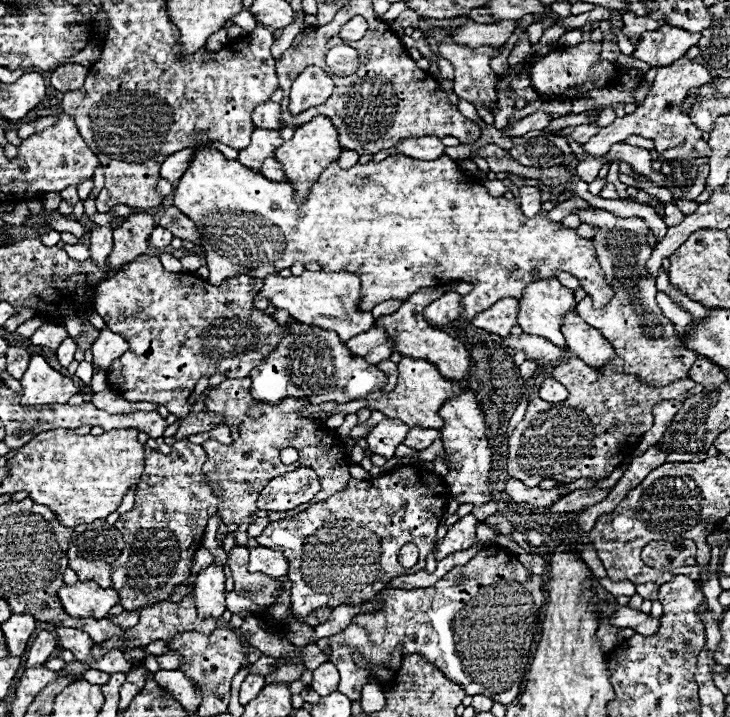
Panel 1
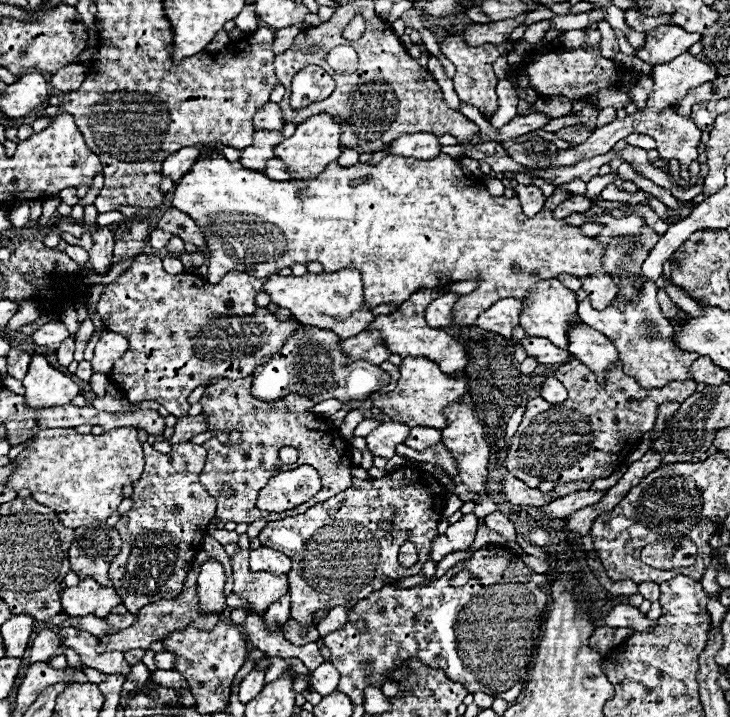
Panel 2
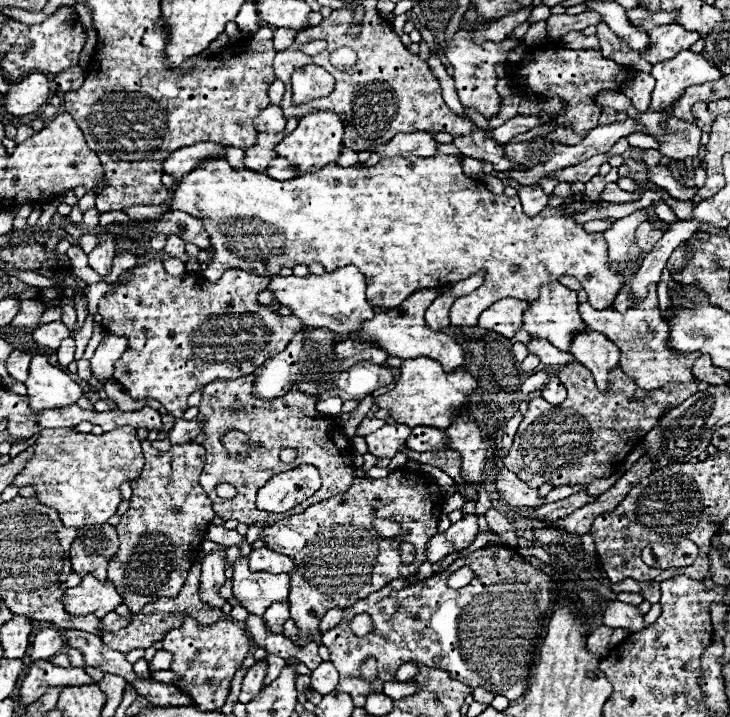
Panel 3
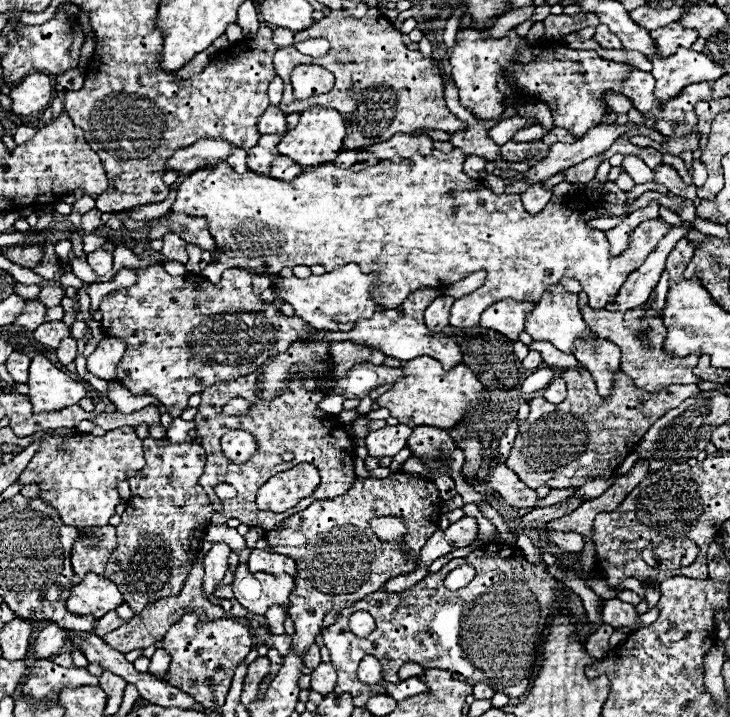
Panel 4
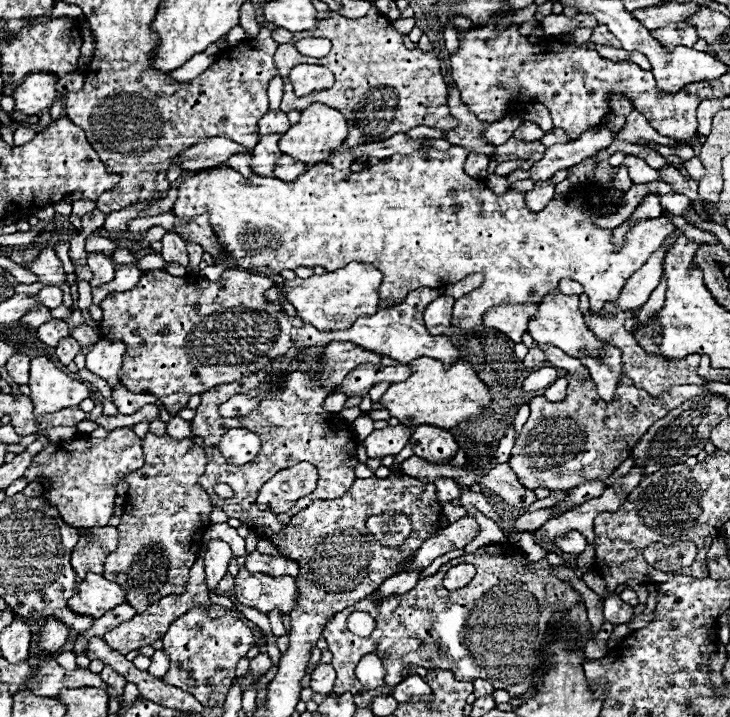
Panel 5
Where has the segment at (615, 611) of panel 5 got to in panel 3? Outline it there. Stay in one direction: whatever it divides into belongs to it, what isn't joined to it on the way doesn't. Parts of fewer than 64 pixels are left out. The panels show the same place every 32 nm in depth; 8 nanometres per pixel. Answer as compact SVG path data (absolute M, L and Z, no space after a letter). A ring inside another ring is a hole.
M620 600L608 602L608 608L604 610L604 624L610 628L628 628L630 632L636 632L648 626L642 620L642 614L638 612L636 606L620 602Z

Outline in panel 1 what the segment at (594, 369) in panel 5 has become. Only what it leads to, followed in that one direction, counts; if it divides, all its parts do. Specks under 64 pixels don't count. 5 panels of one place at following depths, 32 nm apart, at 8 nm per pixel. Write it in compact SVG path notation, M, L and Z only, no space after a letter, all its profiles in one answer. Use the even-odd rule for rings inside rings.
M572 312L568 320L564 320L564 336L568 350L594 370L602 370L604 364L608 364L616 354L612 344L600 332L584 324L584 320L580 320L576 312Z

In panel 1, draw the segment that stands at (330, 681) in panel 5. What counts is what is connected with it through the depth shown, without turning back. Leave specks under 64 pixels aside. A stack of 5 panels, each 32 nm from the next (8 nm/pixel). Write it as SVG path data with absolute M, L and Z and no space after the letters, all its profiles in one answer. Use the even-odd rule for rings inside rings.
M324 662L314 670L310 688L316 690L320 696L328 696L338 688L338 680L340 680L340 674L338 674L336 666L330 662Z

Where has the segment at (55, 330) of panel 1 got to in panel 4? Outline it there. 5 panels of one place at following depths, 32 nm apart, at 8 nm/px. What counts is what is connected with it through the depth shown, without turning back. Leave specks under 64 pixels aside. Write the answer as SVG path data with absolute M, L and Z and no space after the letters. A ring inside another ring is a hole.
M52 320L52 322L46 322L46 324L38 326L34 330L34 336L36 336L36 340L40 344L50 346L50 348L56 348L62 338L68 338L70 336L70 328L62 320Z

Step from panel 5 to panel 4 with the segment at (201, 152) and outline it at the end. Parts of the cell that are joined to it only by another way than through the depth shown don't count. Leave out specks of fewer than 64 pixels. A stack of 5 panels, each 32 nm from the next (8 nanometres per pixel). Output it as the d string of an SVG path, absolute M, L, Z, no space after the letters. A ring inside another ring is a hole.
M198 140L196 144L178 150L168 160L168 170L176 170L178 174L190 174L194 170L200 170L208 164L224 162L230 152L234 152L238 146L230 144L228 140Z

